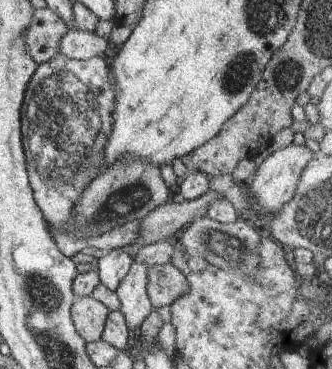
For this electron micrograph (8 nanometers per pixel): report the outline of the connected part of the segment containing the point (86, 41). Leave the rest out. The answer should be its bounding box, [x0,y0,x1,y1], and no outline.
[60,28,109,60]

